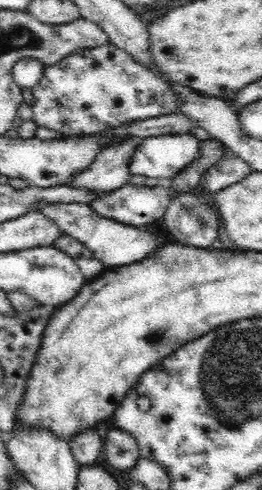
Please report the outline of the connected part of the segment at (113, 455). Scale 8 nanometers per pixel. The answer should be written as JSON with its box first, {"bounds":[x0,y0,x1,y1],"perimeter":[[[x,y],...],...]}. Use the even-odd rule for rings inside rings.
{"bounds":[103,427,140,472],"perimeter":[[[117,427],[103,434],[103,459],[123,472],[135,467],[137,460],[140,458],[140,449],[136,439],[131,434],[119,430]]]}

